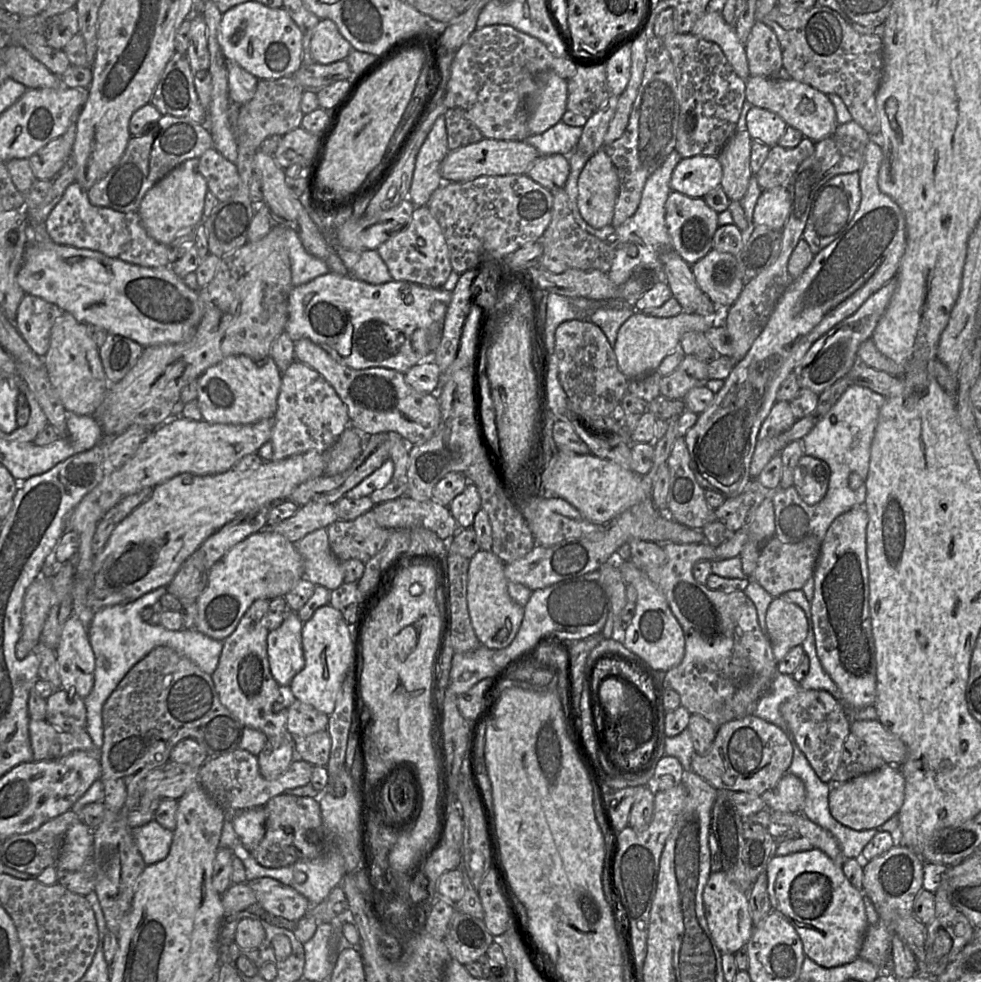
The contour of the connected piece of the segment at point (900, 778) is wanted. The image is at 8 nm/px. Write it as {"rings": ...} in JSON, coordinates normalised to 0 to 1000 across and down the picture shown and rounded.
{"rings":[[[903,778],[891,786],[847,799],[845,825],[849,833],[864,843],[879,846],[896,843],[914,830],[923,814],[923,792],[916,781]]]}

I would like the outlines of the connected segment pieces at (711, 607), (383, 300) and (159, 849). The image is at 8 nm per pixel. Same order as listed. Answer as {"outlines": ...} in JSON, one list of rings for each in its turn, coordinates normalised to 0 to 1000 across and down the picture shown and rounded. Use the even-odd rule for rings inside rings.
{"outlines":[[[[720,552],[674,555],[679,573],[653,580],[677,605],[698,652],[697,669],[692,677],[678,684],[676,701],[688,703],[694,719],[703,727],[715,728],[732,741],[750,732],[747,723],[742,723],[739,717],[740,710],[746,710],[767,689],[789,690],[793,674],[782,646],[773,634],[771,619],[757,602],[726,601],[707,590],[707,574],[714,570],[727,571],[729,557]]],[[[334,277],[297,294],[294,302],[294,326],[290,338],[300,348],[307,344],[316,345],[344,369],[360,376],[390,374],[413,380],[422,372],[440,365],[451,344],[460,301],[460,297],[452,292],[439,293],[402,285],[390,289],[376,289],[357,280],[348,281]]],[[[158,834],[135,843],[135,849],[149,881],[156,881],[171,872],[176,847],[165,842]]]]}

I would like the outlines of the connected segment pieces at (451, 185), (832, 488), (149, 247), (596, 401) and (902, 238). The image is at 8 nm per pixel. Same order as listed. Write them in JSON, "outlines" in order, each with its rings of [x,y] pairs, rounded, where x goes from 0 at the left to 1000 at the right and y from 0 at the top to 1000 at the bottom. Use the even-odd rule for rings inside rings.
{"outlines":[[[[536,177],[489,179],[472,185],[453,185],[434,210],[448,227],[458,255],[461,275],[471,279],[512,265],[534,249],[549,245],[563,220],[564,199]]],[[[866,392],[846,418],[837,425],[829,436],[817,447],[819,461],[842,470],[846,477],[844,497],[839,508],[831,514],[818,510],[810,496],[792,496],[786,501],[789,516],[789,546],[798,553],[809,554],[824,545],[839,550],[847,533],[857,523],[881,516],[883,489],[886,481],[888,454],[896,421],[903,404],[877,393]],[[873,482],[878,487],[874,498],[865,496],[865,484]]],[[[77,184],[66,193],[63,202],[46,225],[48,237],[56,248],[100,256],[110,262],[151,273],[173,271],[171,252],[151,239],[140,216],[121,216],[92,207]]],[[[599,325],[574,328],[566,338],[565,360],[569,366],[570,387],[579,405],[579,418],[591,428],[622,424],[638,401],[641,387],[631,377],[625,353],[615,337]]],[[[888,142],[875,175],[878,205],[871,221],[850,245],[830,261],[818,280],[804,289],[759,363],[748,372],[737,387],[736,394],[729,400],[726,410],[712,422],[708,432],[696,444],[702,461],[702,476],[716,497],[739,507],[750,506],[758,499],[767,488],[764,474],[773,439],[792,408],[791,401],[796,390],[834,344],[871,320],[889,299],[914,280],[925,249],[924,225],[914,207],[896,191],[895,178],[900,160],[896,145]]]]}

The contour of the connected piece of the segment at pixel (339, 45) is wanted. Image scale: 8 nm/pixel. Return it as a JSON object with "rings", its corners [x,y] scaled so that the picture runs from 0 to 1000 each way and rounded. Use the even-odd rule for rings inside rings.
{"rings":[[[327,19],[320,29],[316,42],[320,63],[328,66],[352,61],[357,54],[357,44],[347,35],[336,19]]]}

